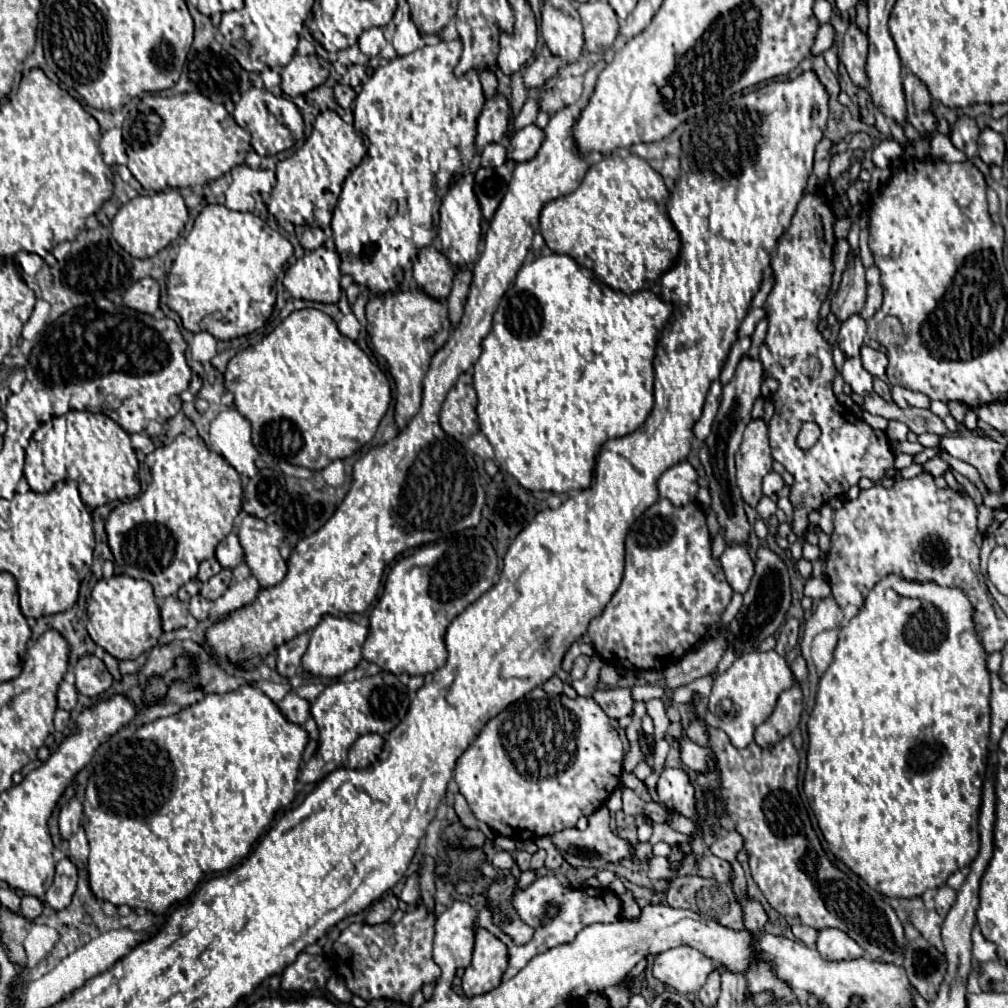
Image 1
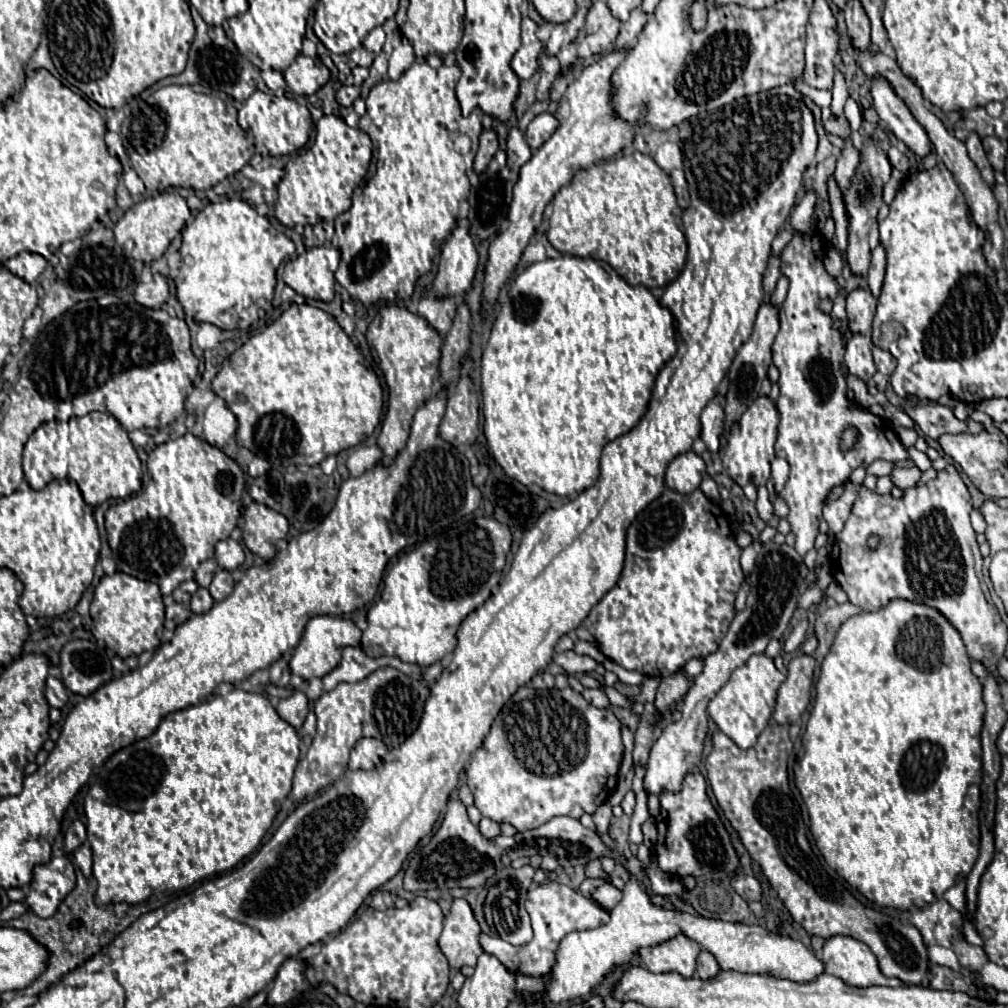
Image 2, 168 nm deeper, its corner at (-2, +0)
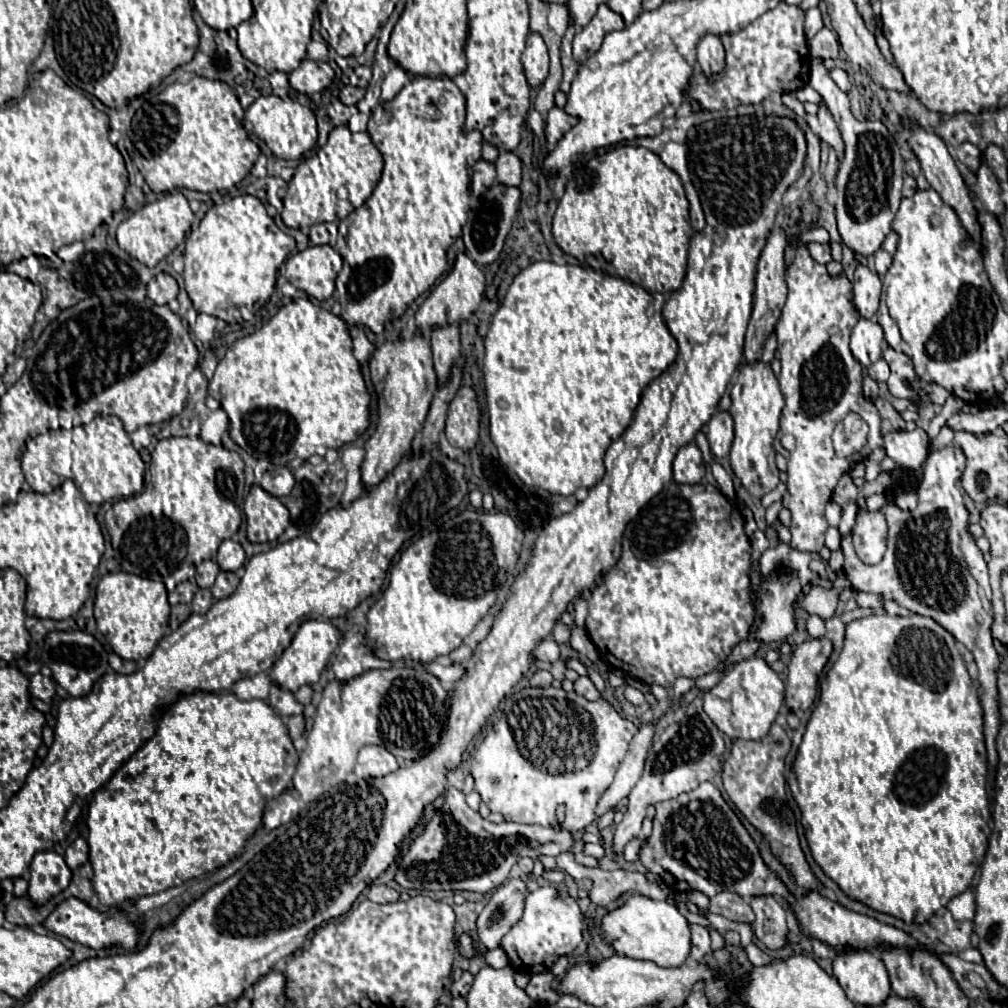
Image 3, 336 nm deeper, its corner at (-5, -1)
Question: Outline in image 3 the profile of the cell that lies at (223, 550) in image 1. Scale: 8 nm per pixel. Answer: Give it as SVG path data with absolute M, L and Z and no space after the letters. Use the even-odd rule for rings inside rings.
M223 540L219 546L219 552L217 552L219 568L227 570L227 572L235 572L243 566L243 562L245 562L245 552L243 552L241 544L235 540Z

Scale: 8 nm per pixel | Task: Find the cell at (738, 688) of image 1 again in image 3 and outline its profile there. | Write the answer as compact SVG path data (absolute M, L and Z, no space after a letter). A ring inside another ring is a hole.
M753 656L733 664L733 668L711 690L703 692L703 710L729 738L759 740L769 732L779 714L783 690L783 680L767 666L763 658Z

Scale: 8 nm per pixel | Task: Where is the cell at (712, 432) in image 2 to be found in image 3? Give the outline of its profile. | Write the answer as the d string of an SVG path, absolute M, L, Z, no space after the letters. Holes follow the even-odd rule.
M715 412L707 424L707 440L717 458L729 456L733 442L733 418L729 412Z

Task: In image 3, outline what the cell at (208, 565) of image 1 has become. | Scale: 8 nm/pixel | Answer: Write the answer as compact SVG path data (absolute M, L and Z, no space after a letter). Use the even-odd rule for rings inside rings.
M205 560L199 564L197 574L195 574L195 582L199 588L211 588L215 578L219 574L219 566L213 560Z

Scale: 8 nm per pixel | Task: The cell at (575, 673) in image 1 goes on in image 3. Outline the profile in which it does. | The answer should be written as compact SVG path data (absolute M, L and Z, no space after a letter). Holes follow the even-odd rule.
M549 636L549 638L543 638L543 640L535 646L535 650L533 650L533 658L535 658L535 660L543 660L543 662L555 662L555 660L559 660L561 654L559 654L557 642L555 642L551 636Z

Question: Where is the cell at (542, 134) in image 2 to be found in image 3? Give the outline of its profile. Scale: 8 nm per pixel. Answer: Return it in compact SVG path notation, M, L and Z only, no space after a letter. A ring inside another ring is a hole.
M553 106L553 108L549 110L547 130L545 130L547 142L549 142L551 146L555 146L555 144L561 140L561 136L563 136L567 130L571 130L575 124L577 124L577 118L575 118L575 116L567 114L567 112L565 112L563 108L559 108L559 106Z

